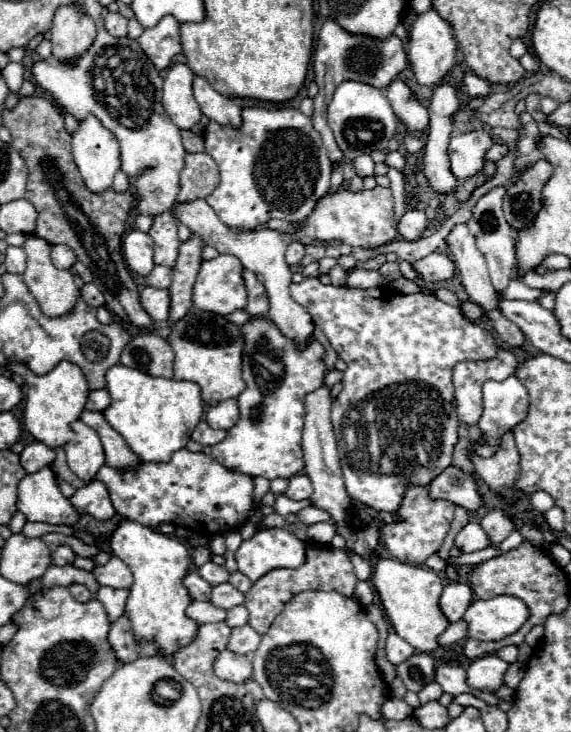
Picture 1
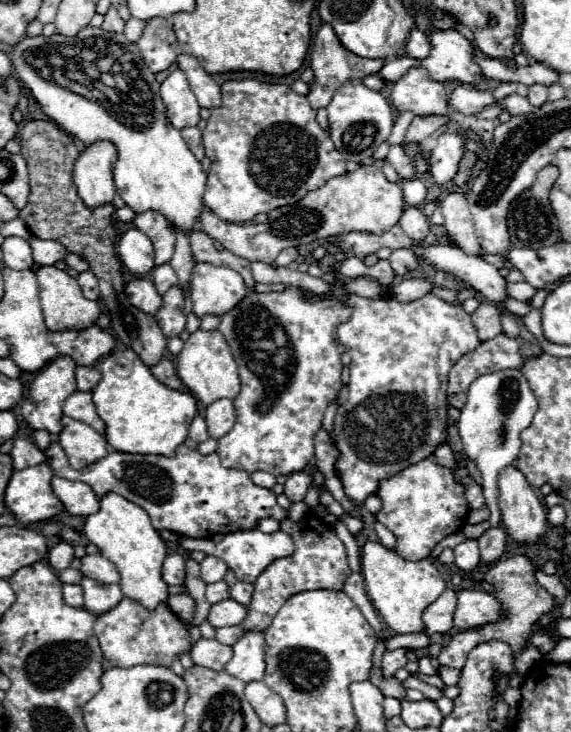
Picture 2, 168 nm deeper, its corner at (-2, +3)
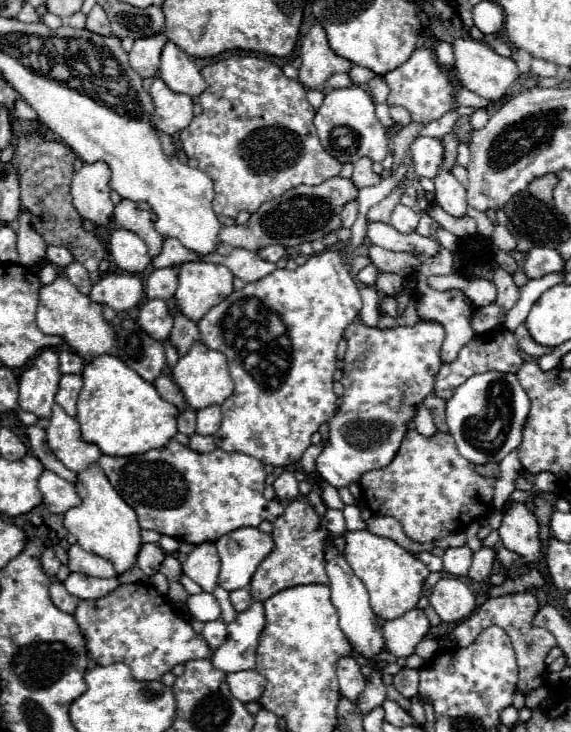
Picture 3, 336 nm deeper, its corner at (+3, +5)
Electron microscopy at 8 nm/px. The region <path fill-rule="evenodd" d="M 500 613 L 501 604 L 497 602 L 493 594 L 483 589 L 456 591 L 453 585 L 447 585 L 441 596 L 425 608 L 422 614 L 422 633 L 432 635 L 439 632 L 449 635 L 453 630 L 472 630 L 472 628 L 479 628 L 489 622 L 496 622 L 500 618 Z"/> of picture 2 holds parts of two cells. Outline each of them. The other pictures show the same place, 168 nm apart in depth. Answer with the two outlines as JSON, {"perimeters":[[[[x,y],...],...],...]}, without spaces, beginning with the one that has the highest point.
{"perimeters":[[[[447,585],[446,590],[435,602],[429,604],[422,614],[422,633],[432,635],[435,632],[445,635],[453,632],[453,612],[457,607],[457,594],[453,585]]],[[[483,589],[456,591],[457,607],[453,612],[453,630],[472,630],[500,618],[501,604]]]]}

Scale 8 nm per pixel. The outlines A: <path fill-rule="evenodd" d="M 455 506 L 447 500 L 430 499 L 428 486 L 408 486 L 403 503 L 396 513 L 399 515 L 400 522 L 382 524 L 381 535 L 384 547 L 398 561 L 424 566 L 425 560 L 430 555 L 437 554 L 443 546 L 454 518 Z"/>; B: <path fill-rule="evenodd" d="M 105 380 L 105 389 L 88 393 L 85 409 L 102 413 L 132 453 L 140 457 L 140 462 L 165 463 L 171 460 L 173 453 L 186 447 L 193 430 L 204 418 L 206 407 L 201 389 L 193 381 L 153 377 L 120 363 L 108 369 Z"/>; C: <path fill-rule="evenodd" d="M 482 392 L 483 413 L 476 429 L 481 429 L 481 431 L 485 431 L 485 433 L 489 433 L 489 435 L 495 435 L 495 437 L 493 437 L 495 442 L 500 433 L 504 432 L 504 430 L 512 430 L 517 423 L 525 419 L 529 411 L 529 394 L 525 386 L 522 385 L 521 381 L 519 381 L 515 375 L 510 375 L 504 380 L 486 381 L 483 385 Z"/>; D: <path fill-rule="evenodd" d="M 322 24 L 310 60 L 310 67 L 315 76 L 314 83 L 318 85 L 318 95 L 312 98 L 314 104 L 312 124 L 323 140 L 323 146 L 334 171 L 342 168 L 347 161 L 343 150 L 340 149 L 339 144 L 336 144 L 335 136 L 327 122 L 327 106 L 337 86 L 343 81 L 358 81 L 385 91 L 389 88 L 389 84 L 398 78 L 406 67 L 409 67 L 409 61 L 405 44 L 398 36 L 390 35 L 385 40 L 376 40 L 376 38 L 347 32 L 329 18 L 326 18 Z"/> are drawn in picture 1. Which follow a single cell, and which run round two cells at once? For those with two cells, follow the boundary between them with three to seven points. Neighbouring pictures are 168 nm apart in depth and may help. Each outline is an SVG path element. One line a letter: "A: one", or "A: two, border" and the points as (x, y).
A: one
B: two, border (106, 388), (110, 396), (110, 403), (103, 413)
C: one
D: one

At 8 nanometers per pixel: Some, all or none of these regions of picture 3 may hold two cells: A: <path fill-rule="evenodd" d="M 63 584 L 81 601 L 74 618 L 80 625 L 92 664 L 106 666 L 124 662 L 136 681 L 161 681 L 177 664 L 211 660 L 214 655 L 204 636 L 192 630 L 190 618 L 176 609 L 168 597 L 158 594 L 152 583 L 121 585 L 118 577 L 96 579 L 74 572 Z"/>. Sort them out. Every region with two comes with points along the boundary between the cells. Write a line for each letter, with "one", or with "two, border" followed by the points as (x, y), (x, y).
A: two, border (120, 585), (103, 597), (80, 600)

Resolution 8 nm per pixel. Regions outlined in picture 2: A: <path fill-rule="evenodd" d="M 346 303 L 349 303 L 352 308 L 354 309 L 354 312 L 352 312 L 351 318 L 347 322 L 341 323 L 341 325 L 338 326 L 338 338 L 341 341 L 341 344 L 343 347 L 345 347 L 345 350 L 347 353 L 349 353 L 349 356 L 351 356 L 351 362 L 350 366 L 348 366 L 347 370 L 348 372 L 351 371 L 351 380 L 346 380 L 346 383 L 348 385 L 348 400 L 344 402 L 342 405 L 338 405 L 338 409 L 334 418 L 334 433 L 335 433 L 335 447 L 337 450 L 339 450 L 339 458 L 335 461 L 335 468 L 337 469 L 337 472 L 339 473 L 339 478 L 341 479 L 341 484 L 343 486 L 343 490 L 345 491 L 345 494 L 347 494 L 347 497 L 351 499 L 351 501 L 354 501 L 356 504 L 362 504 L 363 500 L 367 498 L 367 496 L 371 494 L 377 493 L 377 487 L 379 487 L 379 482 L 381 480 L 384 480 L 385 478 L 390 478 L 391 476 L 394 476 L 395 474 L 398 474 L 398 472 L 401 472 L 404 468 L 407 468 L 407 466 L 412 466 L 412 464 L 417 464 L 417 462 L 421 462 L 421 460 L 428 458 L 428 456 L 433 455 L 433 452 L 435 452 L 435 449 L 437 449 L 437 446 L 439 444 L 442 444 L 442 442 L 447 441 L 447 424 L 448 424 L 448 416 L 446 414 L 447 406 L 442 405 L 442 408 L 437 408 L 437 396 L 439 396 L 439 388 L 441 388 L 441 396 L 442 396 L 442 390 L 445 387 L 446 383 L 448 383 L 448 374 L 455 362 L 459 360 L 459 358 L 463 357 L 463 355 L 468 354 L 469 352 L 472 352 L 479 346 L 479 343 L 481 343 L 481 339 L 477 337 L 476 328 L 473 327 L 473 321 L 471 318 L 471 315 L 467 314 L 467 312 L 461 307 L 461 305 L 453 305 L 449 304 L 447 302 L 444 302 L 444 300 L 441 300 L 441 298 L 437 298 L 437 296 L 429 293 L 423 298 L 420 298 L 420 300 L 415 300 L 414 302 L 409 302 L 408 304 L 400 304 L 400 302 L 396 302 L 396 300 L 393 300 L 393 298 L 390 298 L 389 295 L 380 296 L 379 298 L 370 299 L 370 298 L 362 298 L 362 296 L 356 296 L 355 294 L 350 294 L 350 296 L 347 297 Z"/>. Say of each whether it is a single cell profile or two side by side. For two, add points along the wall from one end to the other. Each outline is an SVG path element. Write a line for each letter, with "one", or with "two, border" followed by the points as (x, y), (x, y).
A: one

